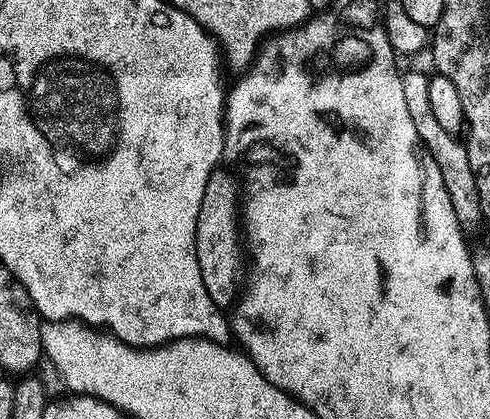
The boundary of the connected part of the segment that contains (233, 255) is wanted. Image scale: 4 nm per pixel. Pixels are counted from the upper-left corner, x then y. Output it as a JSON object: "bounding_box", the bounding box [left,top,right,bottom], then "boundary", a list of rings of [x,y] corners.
{"bounding_box":[195,167,242,309],"boundary":[[[219,167],[210,175],[205,192],[202,193],[201,208],[198,209],[197,224],[195,225],[195,252],[202,281],[205,282],[206,293],[210,294],[214,303],[222,309],[231,306],[237,296],[240,259],[242,263],[238,222],[240,193],[237,180],[235,183],[233,177],[224,170],[226,169]]]}

